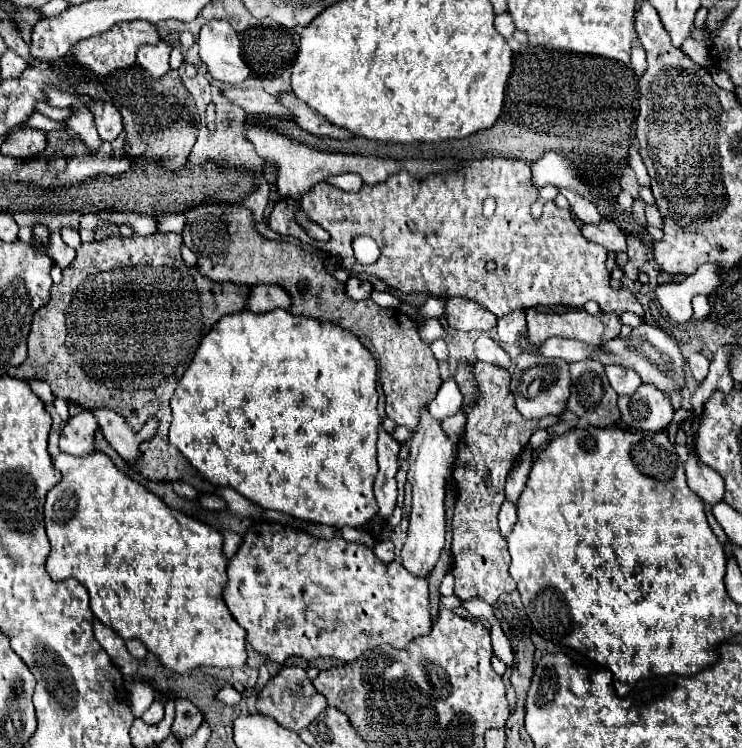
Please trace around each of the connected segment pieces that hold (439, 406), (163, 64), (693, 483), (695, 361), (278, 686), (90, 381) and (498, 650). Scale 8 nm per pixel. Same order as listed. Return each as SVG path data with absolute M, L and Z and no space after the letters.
M447 378L447 380L443 380L443 384L441 384L437 396L435 396L435 400L429 404L431 416L445 420L447 416L455 414L455 404L457 406L461 404L459 400L455 402L455 380Z
M159 40L157 44L147 44L139 46L137 50L137 62L153 76L161 78L169 72L169 54L171 54L171 44L165 40Z
M689 454L689 460L685 462L685 474L689 488L705 502L705 504L717 504L723 498L723 478L711 470L709 466L703 466L699 462L697 454Z
M695 352L687 358L687 362L689 362L689 370L691 370L693 378L695 380L705 380L705 376L709 372L709 360L701 352Z
M297 666L297 668L283 668L277 676L267 680L263 690L259 690L259 694L257 694L255 708L257 708L257 714L271 716L281 726L285 726L293 732L301 732L301 730L307 730L307 726L327 708L327 700L321 692L317 692L311 678L307 676L307 672Z
M149 234L137 238L107 236L103 240L81 244L75 262L63 270L61 284L51 288L51 300L33 316L27 338L27 362L23 362L23 366L13 366L9 376L21 378L25 382L43 378L59 398L77 402L85 410L101 406L109 408L123 416L131 430L141 430L151 416L159 418L159 430L155 438L151 442L139 444L141 456L135 462L137 474L155 482L187 480L205 494L215 492L217 486L207 482L207 478L197 476L197 470L185 460L173 460L167 448L167 432L171 426L169 400L183 372L191 364L203 336L225 314L241 312L245 308L251 286L239 286L235 282L211 282L203 278L195 266L187 266L183 262L179 246L181 234Z
M497 618L491 620L491 640L493 640L493 652L505 662L511 664L511 646L509 646L509 638L503 634Z

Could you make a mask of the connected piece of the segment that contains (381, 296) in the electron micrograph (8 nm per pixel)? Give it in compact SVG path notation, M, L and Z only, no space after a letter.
M373 292L371 298L373 298L379 306L383 306L383 308L399 308L399 306L401 306L401 302L399 302L393 294L389 294L389 292Z

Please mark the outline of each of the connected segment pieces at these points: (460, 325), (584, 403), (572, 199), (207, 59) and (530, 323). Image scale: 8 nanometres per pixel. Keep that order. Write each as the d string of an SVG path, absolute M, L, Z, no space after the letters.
M447 298L447 320L453 330L487 330L497 324L497 316L467 298Z
M583 360L569 366L573 386L567 410L585 418L595 428L615 426L621 420L617 394L611 388L605 368L599 362Z
M561 190L561 194L569 200L573 214L575 214L583 224L597 224L597 222L601 222L601 216L597 214L597 210L595 210L587 200L583 200L579 194L573 194L571 190Z
M209 20L199 30L197 44L199 44L199 56L201 56L203 64L209 68L209 74L215 80L219 80L223 84L239 84L249 76L249 68L241 60L239 36L237 36L237 32L231 28L231 24L227 20Z
M535 308L527 312L527 328L531 342L539 344L545 338L561 336L581 340L585 344L603 344L619 336L621 318L619 314L587 314L585 310L571 310L563 314L545 314Z

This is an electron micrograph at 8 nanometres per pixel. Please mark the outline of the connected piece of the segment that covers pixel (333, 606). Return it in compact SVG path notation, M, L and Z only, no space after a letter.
M255 522L249 532L243 538L243 544L239 548L239 552L235 554L235 558L229 562L229 584L223 590L223 598L231 610L231 614L235 616L235 620L239 622L241 628L245 628L247 632L247 642L263 656L267 656L273 662L285 662L291 656L299 656L305 660L311 658L319 658L319 656L329 656L329 658L339 658L347 664L355 662L365 650L375 648L379 644L391 644L393 648L405 648L415 636L423 636L431 630L433 622L431 622L431 614L429 614L429 588L427 588L427 580L423 578L415 578L411 576L399 562L391 562L391 564L383 564L369 546L359 544L359 542L347 542L343 536L333 536L331 540L327 538L315 538L313 534L307 534L303 530L295 530L291 526L283 526L283 524L273 524L273 522Z

